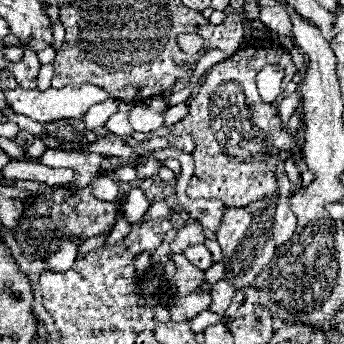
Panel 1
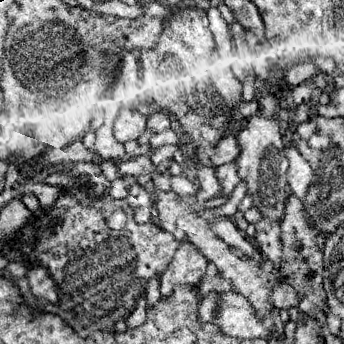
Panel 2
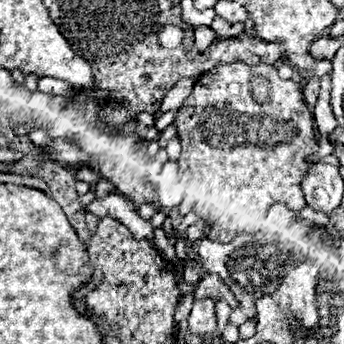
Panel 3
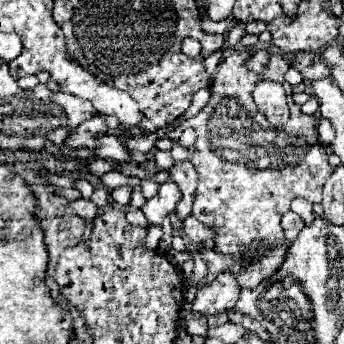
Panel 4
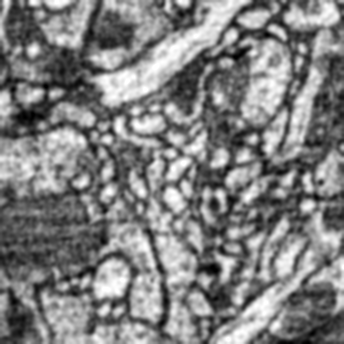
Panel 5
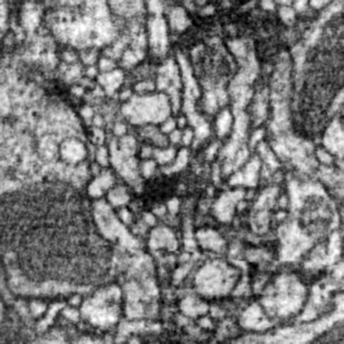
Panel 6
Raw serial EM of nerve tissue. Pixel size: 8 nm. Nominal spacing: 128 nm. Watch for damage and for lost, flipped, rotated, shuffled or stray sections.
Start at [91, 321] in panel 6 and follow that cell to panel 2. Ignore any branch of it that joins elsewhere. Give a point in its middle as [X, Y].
[188, 265]

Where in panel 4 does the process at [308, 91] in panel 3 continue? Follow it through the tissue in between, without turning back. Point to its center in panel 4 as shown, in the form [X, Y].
[327, 134]

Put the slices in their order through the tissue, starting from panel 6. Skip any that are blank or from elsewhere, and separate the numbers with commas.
6, 5, 2, 1, 4, 3

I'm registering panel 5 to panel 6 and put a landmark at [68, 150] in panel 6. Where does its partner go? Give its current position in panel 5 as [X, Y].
[73, 159]

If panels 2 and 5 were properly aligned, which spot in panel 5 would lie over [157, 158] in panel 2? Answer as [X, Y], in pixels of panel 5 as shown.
[171, 151]

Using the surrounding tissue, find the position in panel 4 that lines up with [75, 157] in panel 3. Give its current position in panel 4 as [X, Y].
[75, 165]

